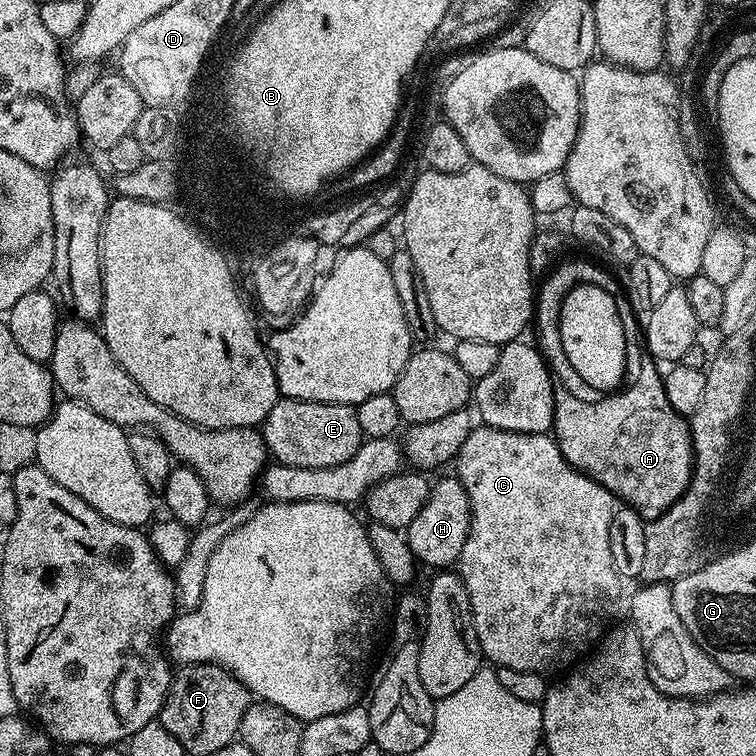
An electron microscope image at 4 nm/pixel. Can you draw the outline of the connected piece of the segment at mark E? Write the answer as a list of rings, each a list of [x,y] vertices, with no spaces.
[[[277,400],[274,410],[266,417],[262,425],[264,445],[268,448],[269,457],[277,464],[290,467],[332,467],[354,457],[365,439],[362,426],[358,426],[358,414],[351,404],[327,404],[309,400]]]

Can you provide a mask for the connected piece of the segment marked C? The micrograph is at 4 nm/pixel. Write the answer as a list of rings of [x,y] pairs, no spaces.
[[[487,426],[473,427],[472,433],[466,438],[466,442],[462,442],[462,450],[455,458],[454,475],[462,482],[470,502],[472,521],[466,546],[462,546],[458,571],[466,586],[466,594],[470,594],[470,610],[483,659],[496,668],[530,670],[545,674],[560,671],[563,673],[569,666],[575,665],[605,635],[604,623],[612,612],[612,603],[620,596],[622,577],[614,566],[614,554],[610,554],[610,522],[618,507],[617,501],[597,480],[591,480],[583,472],[573,468],[560,452],[555,439],[548,434],[522,434]]]

